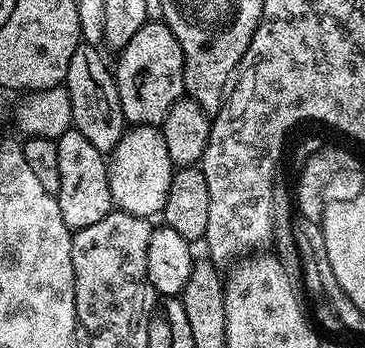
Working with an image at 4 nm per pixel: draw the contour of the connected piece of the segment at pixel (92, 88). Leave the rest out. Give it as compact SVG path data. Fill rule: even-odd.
M87 45L77 47L74 57L70 57L66 86L72 102L72 126L90 141L90 145L101 153L110 153L118 145L126 132L124 114L116 93L113 72L104 64L101 52Z

